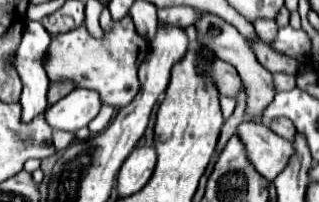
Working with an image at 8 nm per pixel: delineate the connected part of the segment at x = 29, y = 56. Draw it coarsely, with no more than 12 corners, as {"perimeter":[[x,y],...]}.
{"perimeter":[[28,21],[16,55],[22,121],[46,111],[50,35]]}

